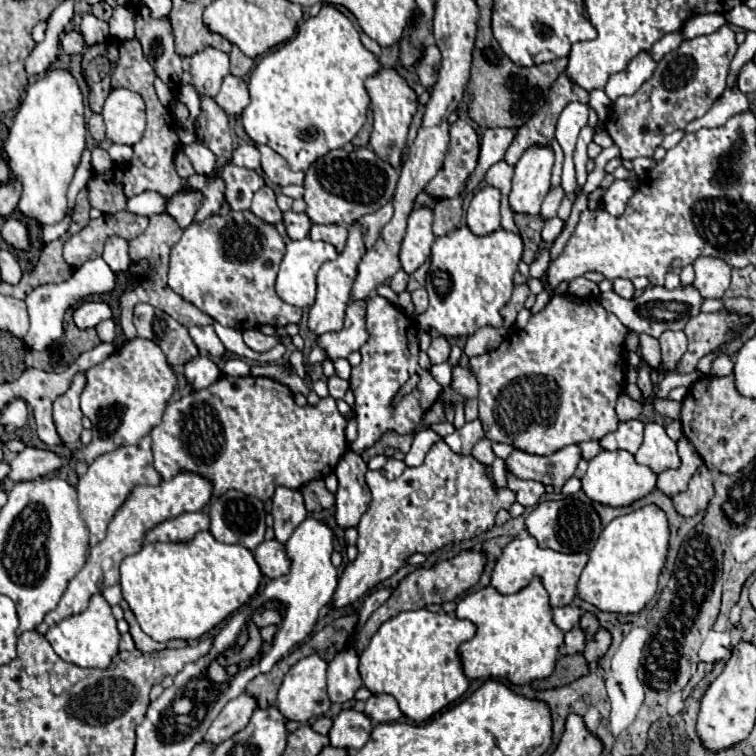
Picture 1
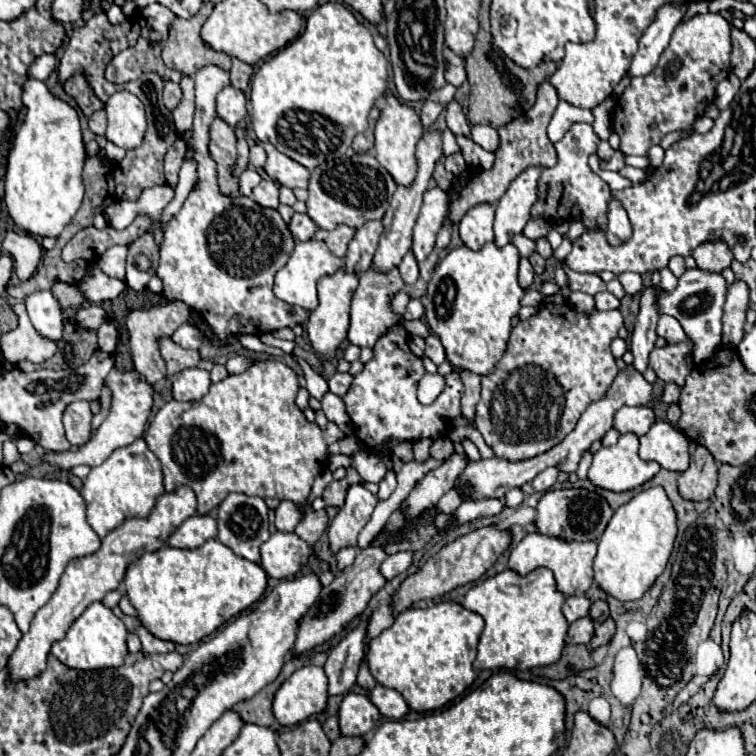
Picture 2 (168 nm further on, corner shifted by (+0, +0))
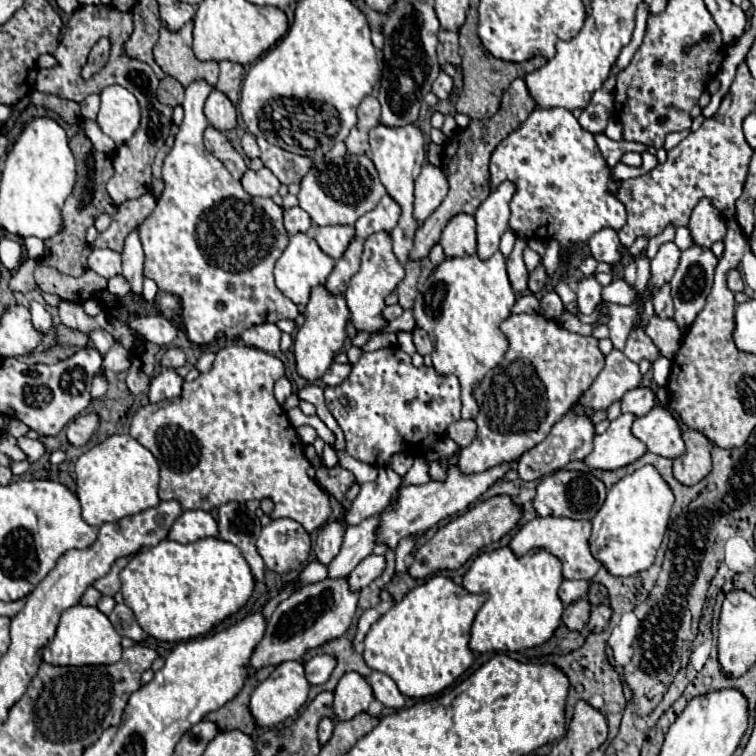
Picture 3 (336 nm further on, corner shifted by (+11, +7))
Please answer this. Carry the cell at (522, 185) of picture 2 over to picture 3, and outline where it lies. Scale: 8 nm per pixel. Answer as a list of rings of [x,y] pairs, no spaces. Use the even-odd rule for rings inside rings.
[[[505,180],[477,208],[477,254],[481,256],[481,260],[487,260],[489,256],[493,256],[493,252],[499,250],[499,238],[509,226],[509,202],[515,192],[515,184]]]

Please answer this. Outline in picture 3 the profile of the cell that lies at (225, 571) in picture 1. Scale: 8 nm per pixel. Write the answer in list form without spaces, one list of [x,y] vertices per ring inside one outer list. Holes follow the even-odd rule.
[[[199,538],[189,544],[173,540],[161,540],[153,548],[145,548],[135,554],[129,564],[121,570],[121,594],[125,604],[133,610],[139,626],[153,638],[165,642],[181,642],[207,634],[213,626],[235,614],[253,594],[255,578],[241,552],[219,538]]]

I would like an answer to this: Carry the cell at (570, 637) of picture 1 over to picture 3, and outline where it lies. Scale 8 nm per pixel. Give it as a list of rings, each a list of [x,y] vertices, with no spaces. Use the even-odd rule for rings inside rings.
[[[581,598],[581,600],[565,606],[565,610],[563,610],[563,624],[569,630],[581,632],[583,626],[587,624],[587,620],[589,620],[589,610],[591,610],[591,604],[589,604],[587,598]]]

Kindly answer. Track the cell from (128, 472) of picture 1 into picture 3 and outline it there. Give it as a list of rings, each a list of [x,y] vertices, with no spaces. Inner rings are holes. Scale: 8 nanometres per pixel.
[[[113,434],[93,446],[75,462],[77,496],[81,502],[81,518],[99,528],[107,522],[117,522],[159,504],[159,464],[153,454],[129,434]]]

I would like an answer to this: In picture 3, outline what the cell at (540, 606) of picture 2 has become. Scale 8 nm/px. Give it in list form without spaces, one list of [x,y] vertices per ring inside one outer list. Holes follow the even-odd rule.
[[[499,548],[493,552],[479,554],[473,560],[469,572],[463,576],[461,586],[471,594],[487,594],[489,600],[481,606],[481,610],[475,616],[469,648],[473,652],[483,654],[483,652],[519,652],[519,650],[527,650],[527,648],[545,644],[561,622],[563,604],[557,596],[561,582],[563,582],[561,562],[555,556],[549,556],[549,552],[545,552],[545,550],[531,550],[523,558],[517,558],[509,548]]]

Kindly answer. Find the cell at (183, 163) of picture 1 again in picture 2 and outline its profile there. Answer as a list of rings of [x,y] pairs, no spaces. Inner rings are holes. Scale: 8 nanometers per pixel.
[[[182,137],[176,139],[176,143],[172,145],[172,149],[166,153],[166,159],[164,159],[164,175],[166,175],[166,183],[170,187],[176,187],[178,183],[178,171],[180,171],[180,165],[182,165],[182,159],[186,155],[186,141]]]

